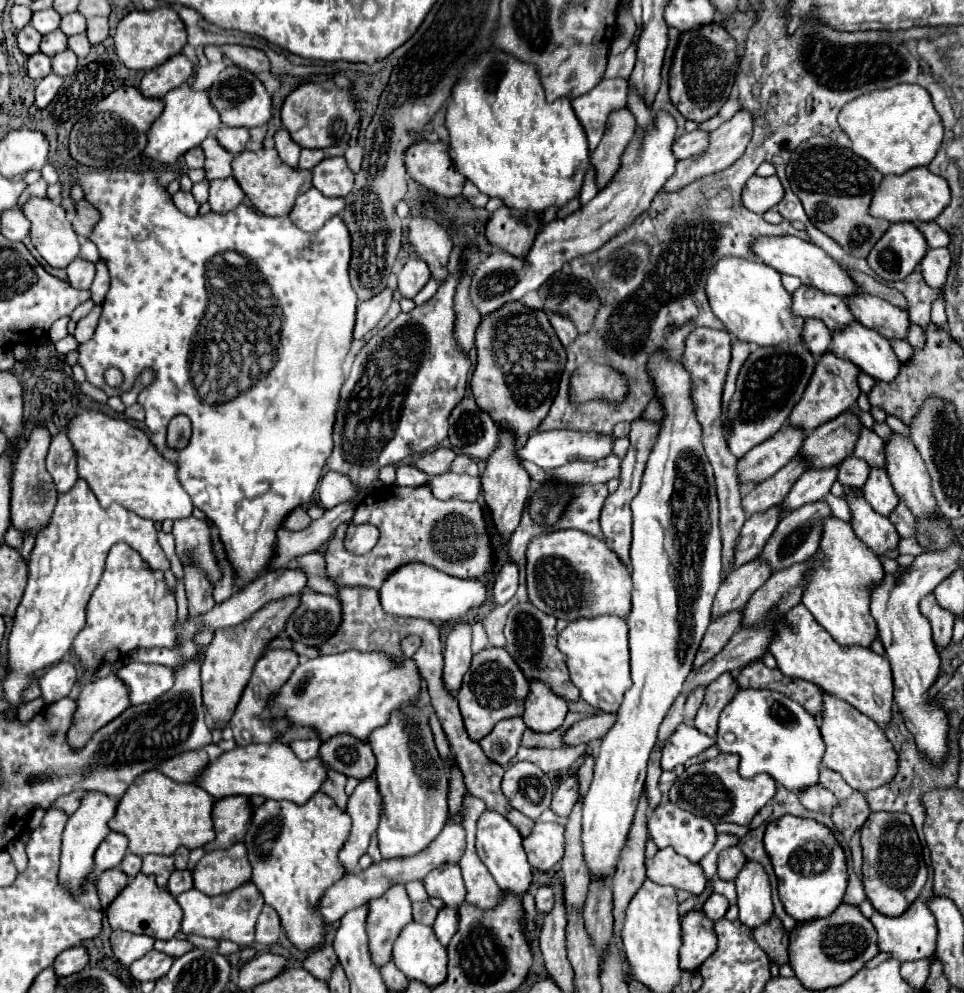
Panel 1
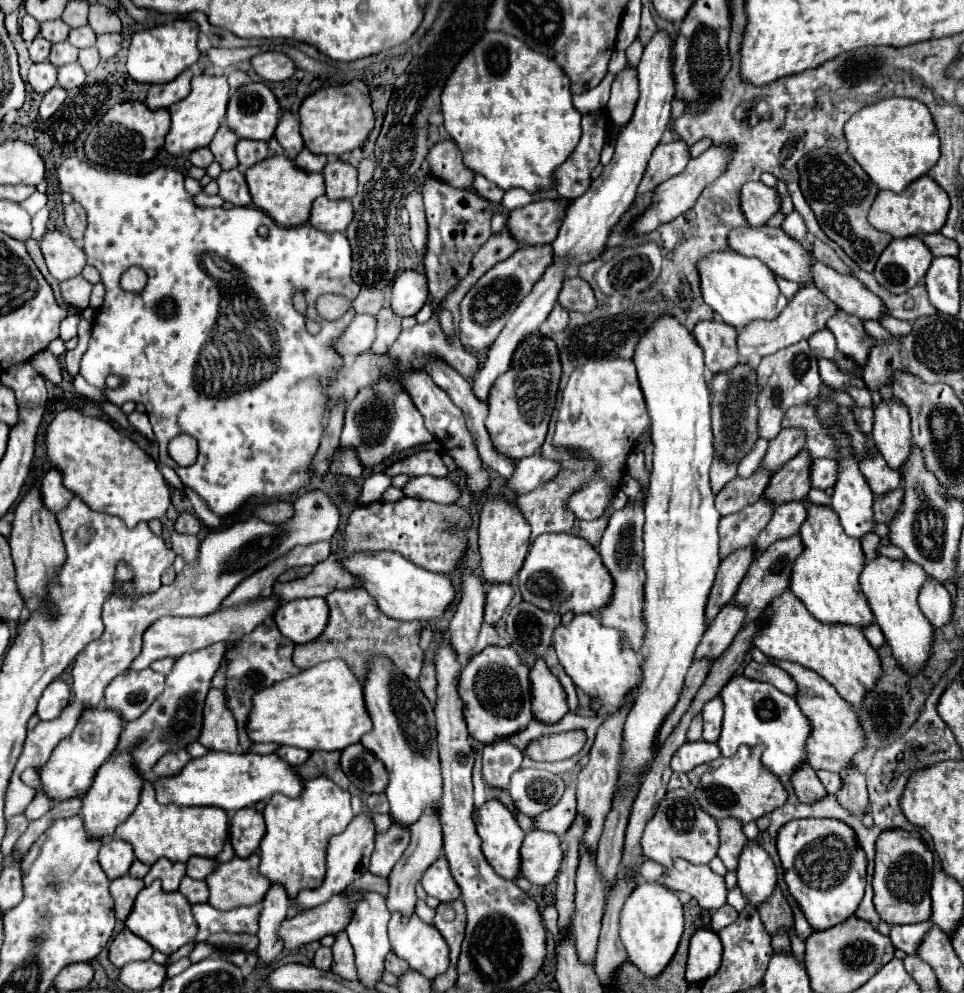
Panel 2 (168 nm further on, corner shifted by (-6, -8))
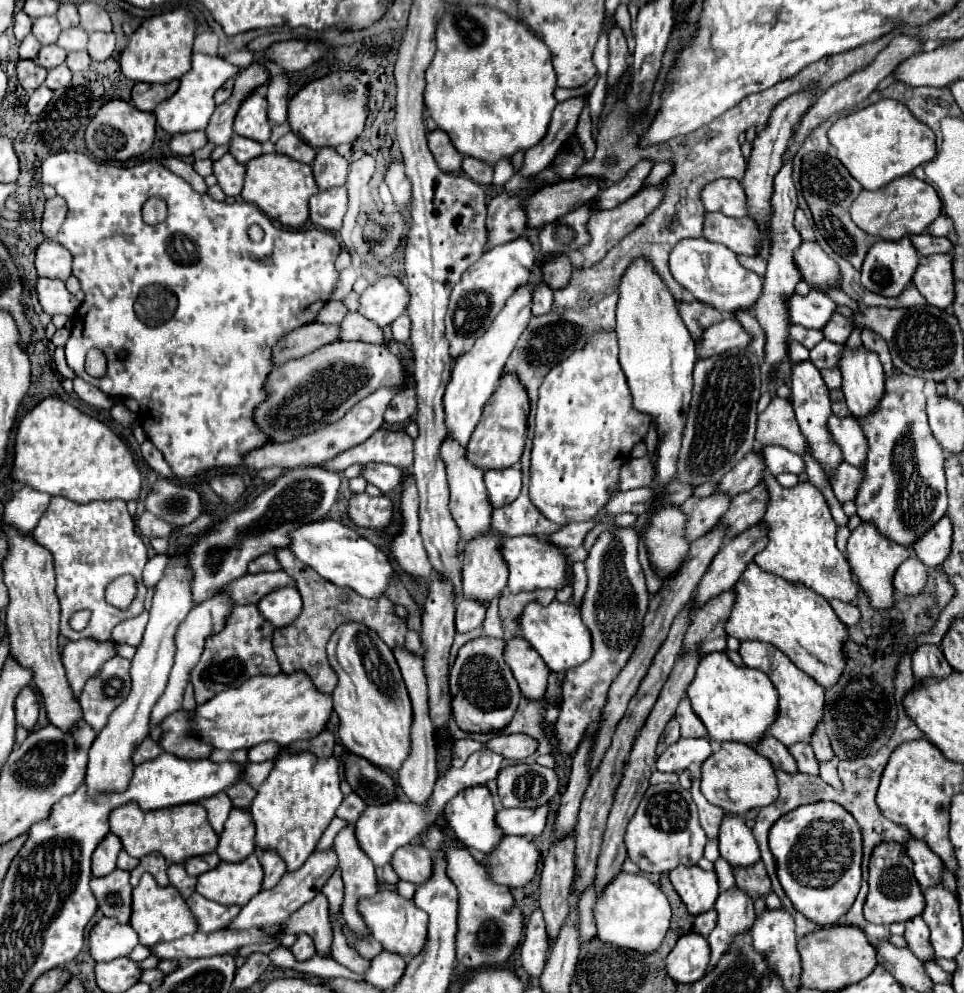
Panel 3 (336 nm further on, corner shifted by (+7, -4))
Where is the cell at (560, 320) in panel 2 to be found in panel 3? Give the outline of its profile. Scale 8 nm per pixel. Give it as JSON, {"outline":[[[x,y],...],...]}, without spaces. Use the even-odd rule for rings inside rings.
{"outline":[[[537,282],[533,288],[533,316],[549,312],[551,304],[553,304],[553,290],[549,290],[547,284]]]}

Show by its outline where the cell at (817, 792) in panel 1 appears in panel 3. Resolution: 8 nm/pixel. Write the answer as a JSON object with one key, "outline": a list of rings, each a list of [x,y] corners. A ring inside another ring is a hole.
{"outline":[[[767,734],[767,736],[761,738],[753,748],[755,748],[759,754],[767,756],[767,758],[773,762],[773,766],[785,768],[787,772],[797,772],[797,764],[795,764],[795,760],[793,760],[793,756],[789,754],[787,746],[781,744],[777,738],[773,738],[773,736]]]}

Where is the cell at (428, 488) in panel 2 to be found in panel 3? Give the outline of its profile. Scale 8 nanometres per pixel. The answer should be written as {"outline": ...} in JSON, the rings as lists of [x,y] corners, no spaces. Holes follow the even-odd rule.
{"outline":[[[365,464],[361,476],[377,486],[381,492],[397,492],[401,488],[401,480],[405,478],[405,470],[393,468],[391,464]]]}

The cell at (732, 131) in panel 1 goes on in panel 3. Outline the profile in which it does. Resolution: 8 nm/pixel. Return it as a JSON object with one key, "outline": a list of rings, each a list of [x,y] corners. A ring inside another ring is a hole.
{"outline":[[[657,184],[657,186],[651,186],[651,188],[645,188],[645,190],[637,192],[635,196],[631,196],[627,202],[619,204],[617,208],[593,212],[593,216],[587,222],[587,232],[591,236],[591,242],[587,246],[579,248],[579,252],[583,256],[581,266],[589,268],[589,266],[597,264],[621,238],[625,238],[629,232],[633,232],[633,228],[637,228],[637,224],[641,224],[641,220],[645,220],[645,216],[649,216],[649,212],[661,202],[661,192],[663,192],[663,186]]]}

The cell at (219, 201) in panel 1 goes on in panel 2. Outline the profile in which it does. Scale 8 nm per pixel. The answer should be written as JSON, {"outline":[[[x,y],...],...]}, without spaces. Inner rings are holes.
{"outline":[[[234,168],[230,172],[222,172],[216,182],[220,188],[218,196],[222,196],[222,200],[226,200],[234,206],[250,206],[252,204],[252,198],[250,198],[242,170]]]}

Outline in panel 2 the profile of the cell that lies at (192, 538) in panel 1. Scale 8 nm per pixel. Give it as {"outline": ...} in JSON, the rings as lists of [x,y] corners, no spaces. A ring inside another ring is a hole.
{"outline":[[[180,514],[180,516],[178,516],[178,522],[174,524],[174,528],[176,528],[176,532],[180,532],[180,534],[194,534],[194,536],[198,536],[200,530],[202,530],[202,524],[200,524],[200,520],[198,520],[196,516],[192,516],[192,514]]]}

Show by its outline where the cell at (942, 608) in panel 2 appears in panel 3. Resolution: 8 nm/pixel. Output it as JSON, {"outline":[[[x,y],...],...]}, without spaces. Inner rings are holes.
{"outline":[[[911,556],[905,562],[901,562],[899,568],[895,570],[893,588],[903,596],[915,596],[917,592],[923,590],[925,580],[927,580],[925,566],[921,564],[921,560],[917,560],[917,556]]]}

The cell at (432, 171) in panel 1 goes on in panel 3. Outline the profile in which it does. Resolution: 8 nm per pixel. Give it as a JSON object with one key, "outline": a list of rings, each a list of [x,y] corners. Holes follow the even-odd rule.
{"outline":[[[435,128],[427,134],[427,138],[429,138],[429,150],[433,152],[433,156],[443,172],[455,172],[461,168],[463,154],[457,152],[449,134],[445,134],[441,128]]]}

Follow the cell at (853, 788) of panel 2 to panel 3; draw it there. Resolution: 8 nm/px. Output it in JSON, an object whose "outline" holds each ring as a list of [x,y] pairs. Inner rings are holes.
{"outline":[[[821,726],[815,728],[815,732],[811,734],[811,742],[809,744],[811,744],[811,748],[813,748],[813,752],[815,752],[819,762],[833,758],[833,750],[831,750],[829,738],[827,738],[827,734],[825,734],[825,730]]]}

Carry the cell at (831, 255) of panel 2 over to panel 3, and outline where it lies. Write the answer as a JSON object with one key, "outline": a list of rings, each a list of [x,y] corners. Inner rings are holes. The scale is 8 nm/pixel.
{"outline":[[[797,208],[797,212],[795,212],[795,230],[801,234],[803,240],[815,240],[813,226],[801,208]]]}

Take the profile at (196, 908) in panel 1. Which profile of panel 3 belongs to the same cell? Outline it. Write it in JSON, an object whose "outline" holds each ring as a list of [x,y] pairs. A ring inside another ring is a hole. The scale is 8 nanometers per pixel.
{"outline":[[[193,892],[187,898],[187,904],[193,910],[193,914],[197,916],[201,932],[215,932],[215,930],[225,928],[229,924],[229,920],[233,920],[237,916],[237,912],[241,910],[239,906],[221,906],[213,900],[203,898],[199,892]]]}

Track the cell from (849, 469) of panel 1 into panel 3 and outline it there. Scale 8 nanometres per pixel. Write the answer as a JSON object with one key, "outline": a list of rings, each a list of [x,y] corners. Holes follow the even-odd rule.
{"outline":[[[761,446],[759,452],[763,456],[767,470],[773,472],[773,476],[777,476],[781,472],[791,472],[791,474],[805,472],[803,458],[799,454],[785,452],[785,448],[769,448],[769,446]]]}

